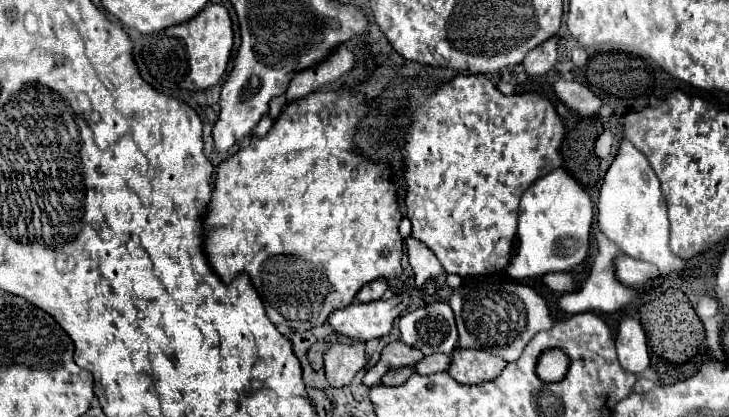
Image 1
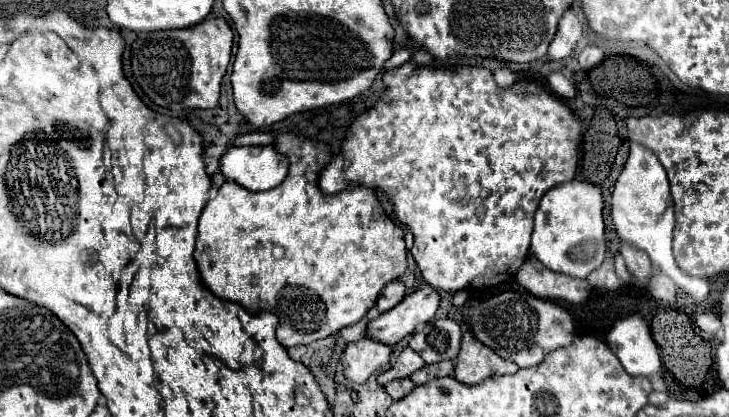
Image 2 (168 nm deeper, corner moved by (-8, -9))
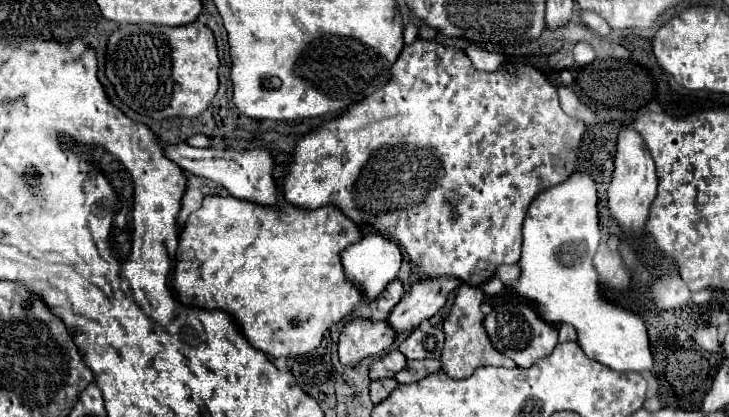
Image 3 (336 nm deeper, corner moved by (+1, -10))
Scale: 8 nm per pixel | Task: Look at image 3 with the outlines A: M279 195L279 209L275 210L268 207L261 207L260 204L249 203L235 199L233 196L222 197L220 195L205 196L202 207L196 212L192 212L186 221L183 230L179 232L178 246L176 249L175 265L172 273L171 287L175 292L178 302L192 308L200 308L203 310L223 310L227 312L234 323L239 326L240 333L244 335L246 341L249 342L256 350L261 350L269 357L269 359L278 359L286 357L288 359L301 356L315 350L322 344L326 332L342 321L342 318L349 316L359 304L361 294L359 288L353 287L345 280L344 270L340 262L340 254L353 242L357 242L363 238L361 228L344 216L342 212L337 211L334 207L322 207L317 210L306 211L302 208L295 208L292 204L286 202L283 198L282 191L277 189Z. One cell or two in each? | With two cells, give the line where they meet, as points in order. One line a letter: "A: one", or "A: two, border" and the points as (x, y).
A: one

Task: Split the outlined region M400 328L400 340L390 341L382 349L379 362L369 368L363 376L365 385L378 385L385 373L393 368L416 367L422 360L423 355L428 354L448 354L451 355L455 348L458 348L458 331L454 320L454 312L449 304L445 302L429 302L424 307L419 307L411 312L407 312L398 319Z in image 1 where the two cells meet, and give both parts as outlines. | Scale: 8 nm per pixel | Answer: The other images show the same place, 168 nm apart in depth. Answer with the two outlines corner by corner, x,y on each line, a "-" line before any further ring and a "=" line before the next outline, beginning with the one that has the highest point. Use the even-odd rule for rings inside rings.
429,302
424,307
400,316
397,321
402,342
414,346
423,355
451,355
458,348
454,312
445,302
=
402,339
390,341
382,349
379,362
369,368
363,376
365,385
378,385
385,373
393,368
416,367
423,354
414,346
402,342

